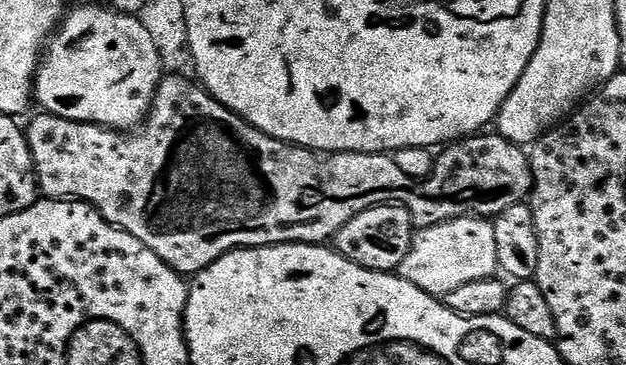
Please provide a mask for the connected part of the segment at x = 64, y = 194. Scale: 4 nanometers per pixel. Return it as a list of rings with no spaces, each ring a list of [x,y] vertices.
[[[167,73],[163,77],[161,84],[156,88],[156,96],[150,105],[150,113],[147,114],[145,122],[137,127],[136,132],[126,133],[112,130],[109,126],[97,126],[91,122],[58,118],[55,114],[45,112],[38,112],[30,123],[25,123],[24,129],[26,142],[30,146],[30,155],[34,161],[34,174],[38,177],[38,189],[47,199],[87,202],[102,215],[104,221],[112,226],[119,226],[124,232],[136,236],[136,240],[140,240],[140,244],[144,244],[152,252],[156,252],[156,256],[160,256],[160,260],[167,262],[176,273],[183,276],[199,274],[204,268],[208,268],[216,260],[220,260],[225,254],[231,254],[234,250],[245,250],[252,246],[282,246],[286,242],[329,243],[335,232],[344,224],[348,224],[348,220],[352,220],[357,214],[373,206],[387,204],[403,206],[409,212],[415,227],[421,228],[467,216],[493,219],[500,212],[504,212],[504,208],[523,205],[529,199],[534,188],[534,173],[530,167],[529,153],[497,132],[479,132],[469,138],[460,138],[457,142],[449,143],[435,157],[434,171],[427,178],[419,180],[404,176],[404,172],[400,172],[400,168],[396,168],[393,157],[389,153],[323,152],[308,150],[305,146],[291,146],[288,142],[276,140],[272,136],[260,132],[252,124],[245,122],[241,116],[234,114],[224,104],[220,104],[208,91],[202,89],[194,78],[186,78],[184,75],[175,73]]]

